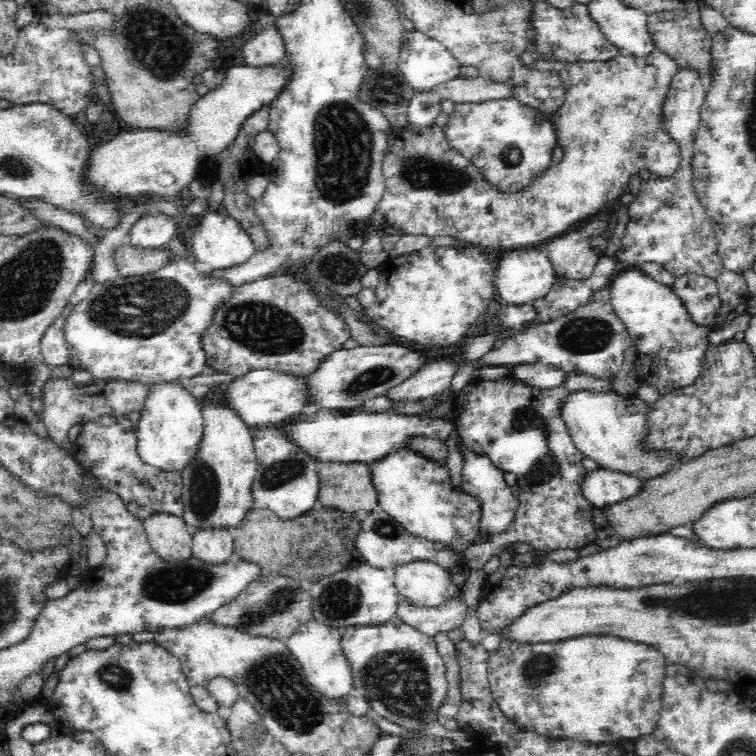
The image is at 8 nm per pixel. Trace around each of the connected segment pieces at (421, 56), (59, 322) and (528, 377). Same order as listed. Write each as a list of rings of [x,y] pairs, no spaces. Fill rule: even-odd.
[[[417,28],[403,33],[402,44],[399,48],[398,66],[414,91],[429,91],[428,88],[432,88],[434,84],[458,77],[462,65],[461,61],[442,43],[426,36]]]
[[[58,314],[50,326],[46,326],[40,340],[41,358],[48,366],[59,366],[68,363],[68,351],[63,335],[64,316]]]
[[[544,363],[519,364],[511,367],[509,376],[523,380],[526,384],[540,388],[556,388],[562,386],[568,373],[558,366]]]

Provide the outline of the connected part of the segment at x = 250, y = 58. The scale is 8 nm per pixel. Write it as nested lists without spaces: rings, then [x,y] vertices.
[[[272,22],[268,27],[256,32],[243,44],[246,65],[274,64],[287,56],[284,33]]]

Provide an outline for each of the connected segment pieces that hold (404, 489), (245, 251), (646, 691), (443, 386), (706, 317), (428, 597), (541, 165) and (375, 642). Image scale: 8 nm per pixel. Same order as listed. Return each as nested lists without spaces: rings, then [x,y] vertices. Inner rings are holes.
[[[404,448],[394,451],[386,458],[377,460],[373,467],[373,483],[379,494],[379,509],[393,516],[410,534],[438,543],[439,550],[450,552],[454,558],[463,560],[464,551],[479,542],[486,541],[487,536],[481,528],[482,503],[480,497],[466,492],[460,482],[453,482],[447,462],[434,456],[424,456],[424,452]]]
[[[225,207],[205,212],[198,224],[191,222],[190,231],[190,248],[194,258],[198,262],[210,264],[210,268],[216,272],[246,262],[257,250],[253,238],[242,227],[241,221],[230,216]]]
[[[584,633],[542,643],[503,638],[498,649],[489,652],[487,671],[494,700],[522,730],[582,742],[599,742],[611,737],[637,739],[653,732],[661,716],[663,684],[667,675],[665,660],[654,645],[610,634]]]
[[[452,359],[434,361],[429,367],[402,384],[388,389],[384,397],[396,405],[416,402],[433,397],[449,390],[451,378],[455,372],[455,363]]]
[[[690,271],[674,276],[672,288],[696,324],[713,324],[721,306],[717,282],[714,278]]]
[[[410,560],[404,564],[396,564],[394,566],[394,585],[399,595],[408,597],[414,605],[418,606],[438,606],[444,600],[450,599],[451,596],[460,595],[462,591],[460,587],[455,587],[448,578],[448,572],[441,565],[431,560]]]
[[[512,97],[456,105],[444,129],[450,142],[482,170],[488,182],[497,184],[499,188],[517,187],[530,180],[530,176],[544,173],[552,162],[557,143],[548,116]]]
[[[399,617],[381,625],[357,625],[347,627],[342,636],[342,649],[349,657],[349,663],[353,665],[354,694],[365,696],[378,715],[388,721],[400,725],[404,729],[418,729],[420,726],[432,720],[440,720],[436,710],[444,700],[448,690],[446,682],[446,666],[442,655],[437,651],[432,637],[419,632],[417,628],[404,624]]]

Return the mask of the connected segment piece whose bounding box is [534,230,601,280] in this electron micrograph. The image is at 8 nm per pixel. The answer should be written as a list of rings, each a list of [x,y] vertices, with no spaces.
[[[572,230],[562,238],[557,237],[534,247],[548,255],[556,276],[572,280],[588,278],[601,258],[601,254],[588,244],[588,234],[580,230]]]

